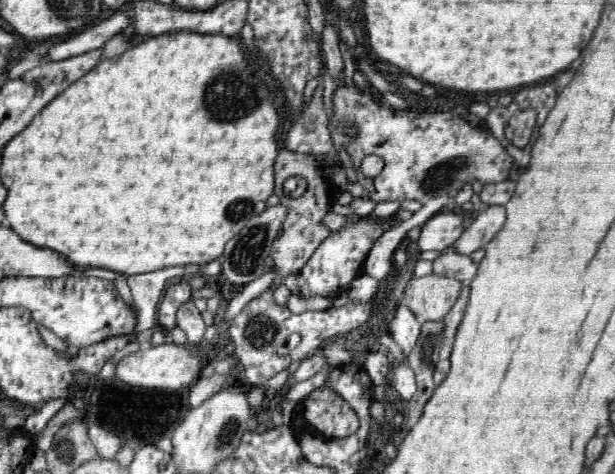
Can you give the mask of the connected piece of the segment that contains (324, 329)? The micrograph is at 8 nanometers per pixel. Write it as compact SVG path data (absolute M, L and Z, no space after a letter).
M276 282L272 283L257 298L252 299L241 312L231 320L229 333L231 341L234 343L234 353L239 358L239 362L245 370L247 382L255 386L265 383L277 373L287 370L291 363L307 360L315 353L320 352L323 343L332 341L338 336L348 335L352 329L357 329L359 325L363 325L371 315L371 305L367 303L355 303L350 301L342 307L328 308L326 310L308 310L303 313L292 313L288 306L277 305L273 299L273 289Z

